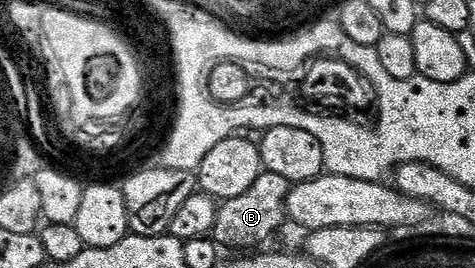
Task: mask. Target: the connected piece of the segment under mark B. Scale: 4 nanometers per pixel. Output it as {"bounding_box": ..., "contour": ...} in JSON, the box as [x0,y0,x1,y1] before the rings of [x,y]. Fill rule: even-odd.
{"bounding_box":[212,171,292,251],"contour":[[[263,171],[260,179],[256,179],[256,183],[252,183],[252,187],[248,187],[248,191],[244,191],[244,195],[236,195],[236,199],[228,199],[221,202],[218,206],[218,214],[216,215],[216,223],[212,234],[213,241],[226,249],[250,249],[246,251],[254,251],[257,245],[262,245],[282,224],[287,224],[286,216],[286,200],[290,194],[292,182],[284,179],[284,175],[276,175],[275,173],[267,173]]]}

